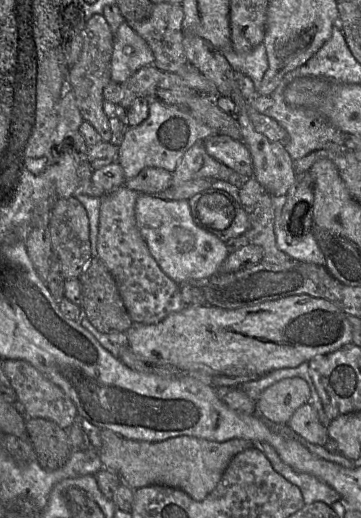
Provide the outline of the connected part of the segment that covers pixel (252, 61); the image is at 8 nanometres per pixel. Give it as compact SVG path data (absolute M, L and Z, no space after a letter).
M261 43L245 54L236 53L230 44L223 46L220 51L236 73L241 73L252 80L258 92L263 76L268 69L265 45Z

